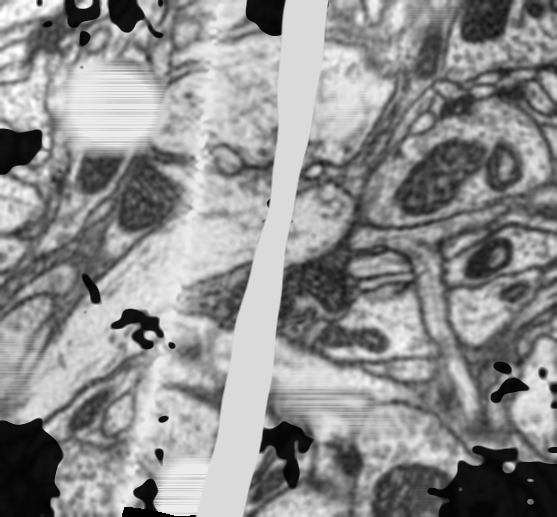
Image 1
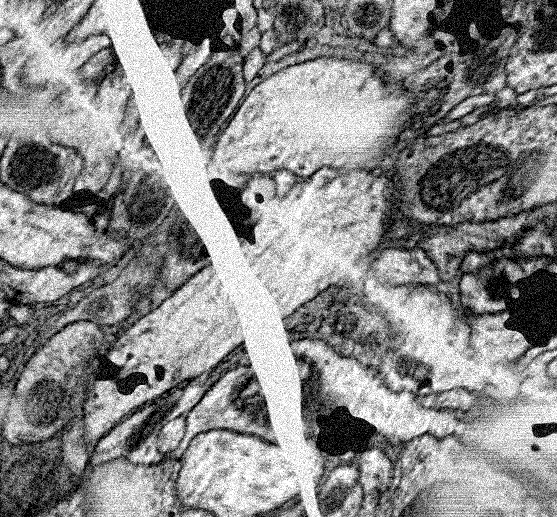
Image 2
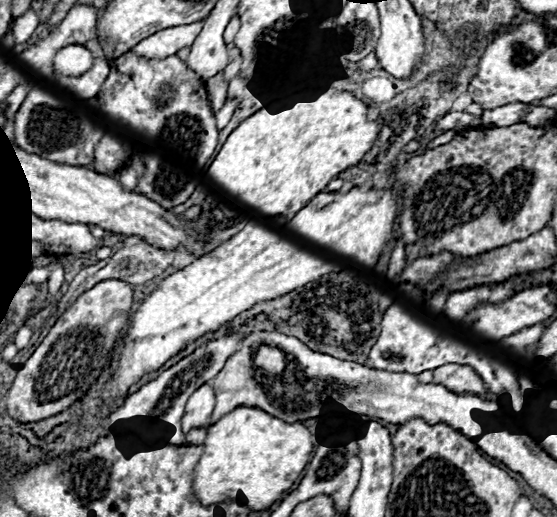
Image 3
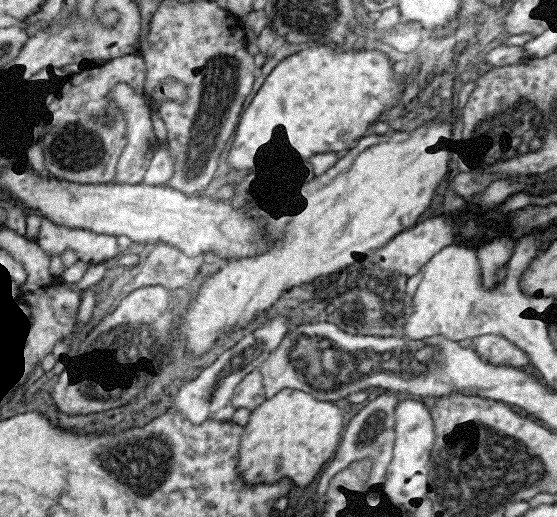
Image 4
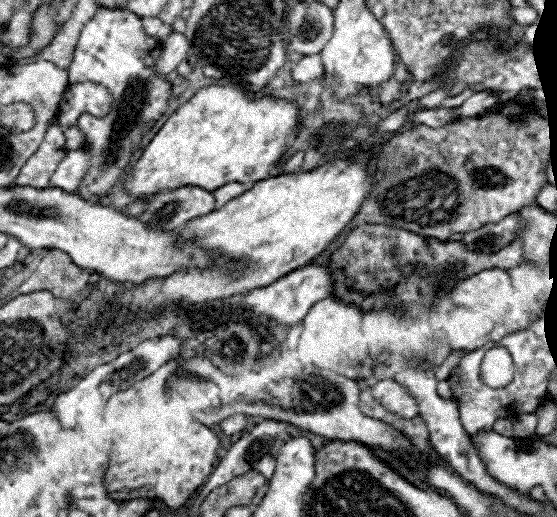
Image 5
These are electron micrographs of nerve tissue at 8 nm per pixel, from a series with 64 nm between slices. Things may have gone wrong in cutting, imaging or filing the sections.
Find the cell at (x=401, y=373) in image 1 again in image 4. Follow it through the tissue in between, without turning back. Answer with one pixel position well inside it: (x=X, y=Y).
(x=496, y=347)

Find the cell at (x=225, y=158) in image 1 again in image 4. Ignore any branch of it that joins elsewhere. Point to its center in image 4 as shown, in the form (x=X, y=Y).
(x=321, y=163)

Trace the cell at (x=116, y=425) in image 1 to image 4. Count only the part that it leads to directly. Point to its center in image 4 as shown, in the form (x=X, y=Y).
(x=249, y=395)

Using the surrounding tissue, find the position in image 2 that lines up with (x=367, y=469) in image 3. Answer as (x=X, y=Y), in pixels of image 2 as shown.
(x=372, y=499)

